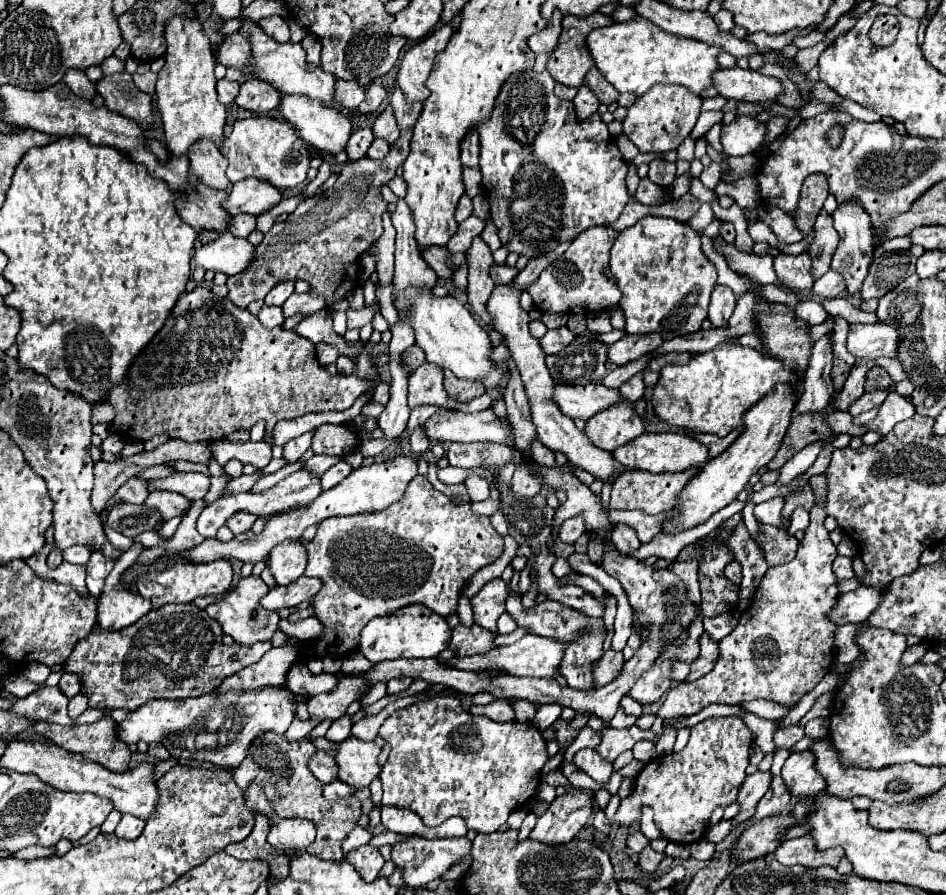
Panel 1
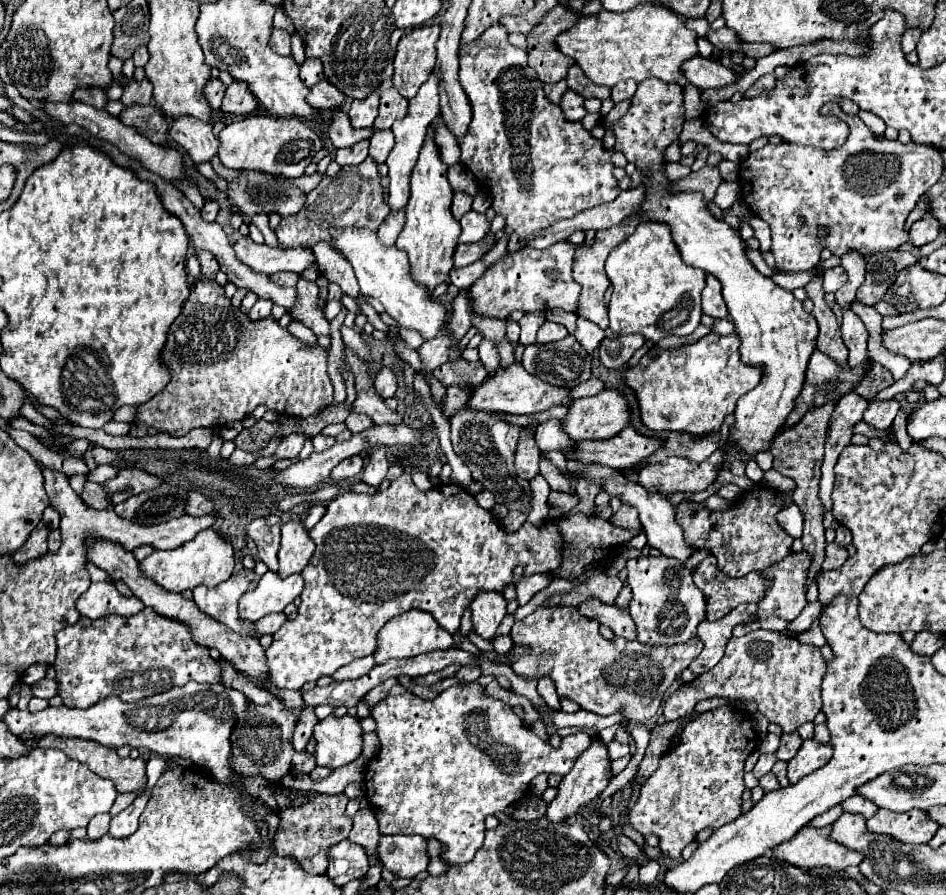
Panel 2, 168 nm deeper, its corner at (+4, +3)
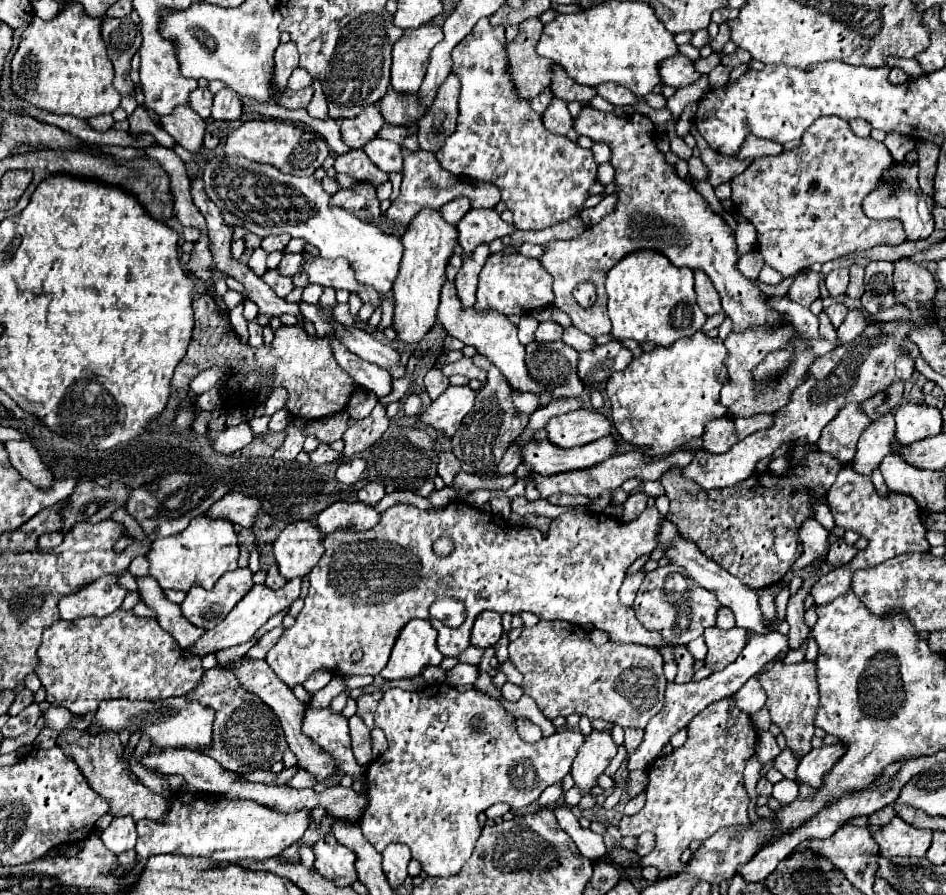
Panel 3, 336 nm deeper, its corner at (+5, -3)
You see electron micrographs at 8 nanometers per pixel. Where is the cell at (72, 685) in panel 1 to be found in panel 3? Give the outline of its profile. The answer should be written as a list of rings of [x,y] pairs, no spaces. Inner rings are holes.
[[[20,689],[20,691],[16,693],[14,703],[12,703],[10,709],[8,709],[8,715],[18,715],[24,707],[28,707],[28,705],[32,703],[32,697],[34,697],[32,691],[28,691],[28,689]]]

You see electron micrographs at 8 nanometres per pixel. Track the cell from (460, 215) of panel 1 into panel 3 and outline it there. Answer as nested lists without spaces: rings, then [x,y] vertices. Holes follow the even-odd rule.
[[[456,197],[456,199],[452,199],[450,203],[446,203],[446,205],[440,209],[440,213],[442,213],[442,217],[444,217],[450,225],[456,225],[458,219],[462,219],[462,217],[468,213],[468,209],[470,209],[470,201],[468,201],[466,197]]]

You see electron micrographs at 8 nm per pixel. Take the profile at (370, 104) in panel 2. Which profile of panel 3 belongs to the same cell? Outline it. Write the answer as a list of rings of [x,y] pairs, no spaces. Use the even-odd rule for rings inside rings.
[[[376,105],[366,107],[366,111],[362,111],[358,117],[342,121],[342,125],[340,125],[342,141],[350,149],[362,149],[368,141],[378,137],[378,131],[382,127],[384,127],[384,117],[382,117],[380,109]]]

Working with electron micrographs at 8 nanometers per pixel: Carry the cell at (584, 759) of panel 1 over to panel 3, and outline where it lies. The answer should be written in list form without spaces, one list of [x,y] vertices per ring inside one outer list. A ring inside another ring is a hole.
[[[442,683],[442,685],[428,685],[428,687],[420,689],[420,691],[404,691],[404,689],[390,689],[390,691],[386,691],[384,697],[380,699],[380,703],[378,703],[378,709],[374,713],[374,721],[376,721],[376,727],[380,727],[386,733],[388,751],[382,753],[378,759],[374,759],[370,769],[366,769],[366,785],[368,785],[368,801],[370,801],[370,805],[364,811],[364,815],[362,815],[358,825],[362,829],[362,835],[380,853],[390,843],[404,843],[404,845],[408,845],[410,853],[412,853],[412,859],[416,859],[422,865],[422,871],[426,871],[430,877],[452,877],[452,875],[456,875],[462,869],[466,859],[470,859],[470,855],[474,851],[474,845],[478,841],[478,835],[480,835],[480,825],[476,821],[478,813],[486,811],[492,803],[508,803],[514,809],[522,809],[522,807],[534,803],[548,785],[554,785],[554,783],[562,781],[564,775],[570,771],[574,755],[576,755],[576,751],[578,751],[578,747],[580,747],[582,739],[584,739],[584,735],[580,731],[562,729],[562,731],[556,731],[550,737],[542,737],[536,743],[526,743],[526,741],[520,739],[520,735],[516,731],[516,717],[512,713],[508,713],[502,707],[500,701],[486,697],[484,693],[480,693],[476,689],[458,691],[456,687],[450,687],[446,683]]]

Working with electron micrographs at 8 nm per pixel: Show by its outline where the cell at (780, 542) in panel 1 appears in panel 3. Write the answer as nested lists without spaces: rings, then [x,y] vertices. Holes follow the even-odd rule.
[[[810,451],[804,461],[794,467],[794,477],[754,473],[734,487],[710,491],[686,479],[680,467],[672,467],[660,479],[670,499],[666,517],[670,517],[670,523],[678,527],[684,539],[696,543],[706,557],[714,559],[722,569],[746,583],[746,587],[770,587],[778,583],[800,557],[798,529],[814,515],[812,503],[822,503],[826,499],[842,467],[844,463],[830,453]]]

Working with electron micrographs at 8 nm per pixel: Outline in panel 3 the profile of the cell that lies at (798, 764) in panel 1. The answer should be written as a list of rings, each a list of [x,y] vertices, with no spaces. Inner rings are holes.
[[[822,745],[820,749],[812,749],[806,759],[798,765],[798,781],[810,783],[812,787],[822,787],[824,777],[830,773],[830,769],[838,763],[838,759],[846,753],[846,747],[840,745]]]

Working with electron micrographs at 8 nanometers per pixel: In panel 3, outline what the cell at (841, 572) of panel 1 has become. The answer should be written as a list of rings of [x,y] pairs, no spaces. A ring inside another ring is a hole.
[[[838,539],[836,543],[832,543],[832,547],[826,555],[826,561],[830,565],[846,565],[854,559],[856,553],[858,553],[858,549],[854,545],[848,545],[844,539]]]

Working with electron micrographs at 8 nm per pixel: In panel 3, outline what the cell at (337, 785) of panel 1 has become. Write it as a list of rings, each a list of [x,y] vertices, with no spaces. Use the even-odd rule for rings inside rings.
[[[298,769],[296,771],[296,775],[286,783],[288,787],[292,787],[292,789],[304,789],[304,787],[314,787],[316,785],[316,779],[314,779],[314,775],[310,775],[308,771],[304,771],[304,769]]]

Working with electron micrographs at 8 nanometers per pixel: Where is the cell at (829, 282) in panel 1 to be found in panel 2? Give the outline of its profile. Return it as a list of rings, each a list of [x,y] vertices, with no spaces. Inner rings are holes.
[[[833,267],[823,273],[823,289],[825,293],[835,293],[847,281],[847,273],[843,267]]]

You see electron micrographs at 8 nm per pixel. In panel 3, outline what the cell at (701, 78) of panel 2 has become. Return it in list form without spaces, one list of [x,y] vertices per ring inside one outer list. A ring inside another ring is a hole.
[[[672,55],[664,61],[660,61],[658,73],[660,73],[660,81],[674,89],[686,87],[700,77],[700,73],[696,73],[692,61],[684,55]]]

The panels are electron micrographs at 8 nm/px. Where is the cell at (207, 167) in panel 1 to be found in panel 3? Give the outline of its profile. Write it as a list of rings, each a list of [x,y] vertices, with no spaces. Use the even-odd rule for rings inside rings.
[[[178,105],[170,115],[160,117],[160,125],[184,149],[188,149],[192,153],[202,149],[202,139],[204,139],[206,123],[188,105]]]

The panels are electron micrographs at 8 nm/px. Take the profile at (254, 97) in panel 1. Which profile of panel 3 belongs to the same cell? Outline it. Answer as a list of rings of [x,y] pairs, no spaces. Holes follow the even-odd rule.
[[[222,89],[214,95],[214,103],[212,103],[212,117],[220,119],[220,121],[234,121],[242,115],[242,103],[236,91],[230,89]]]

